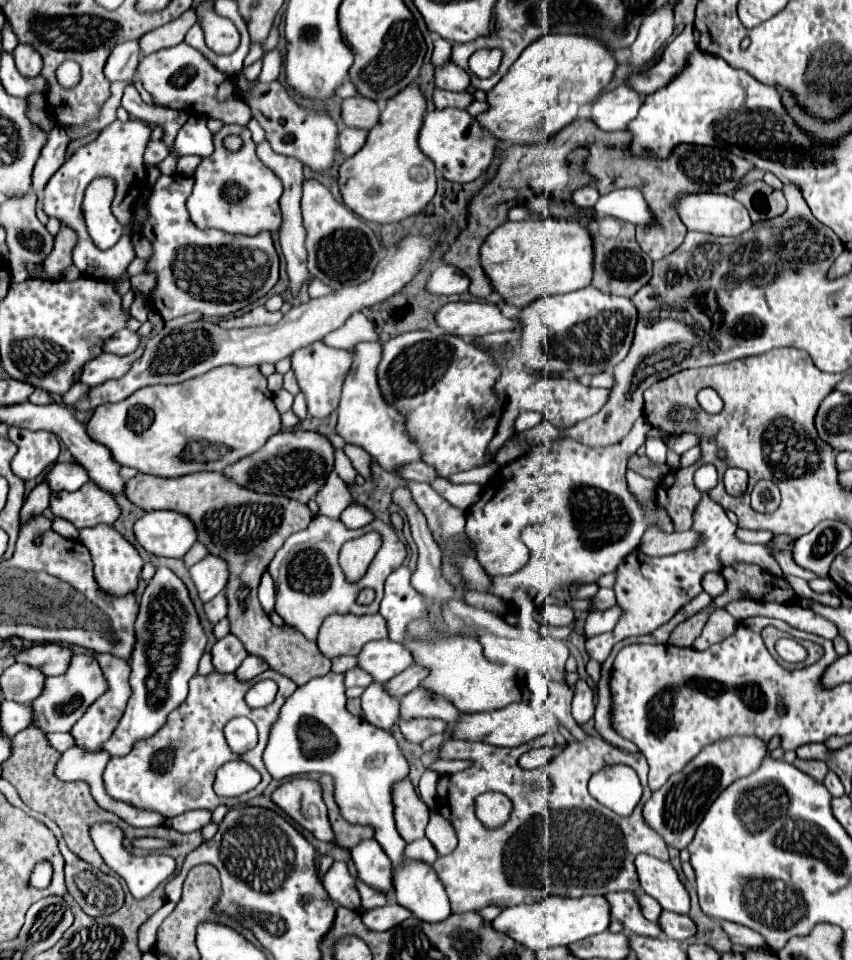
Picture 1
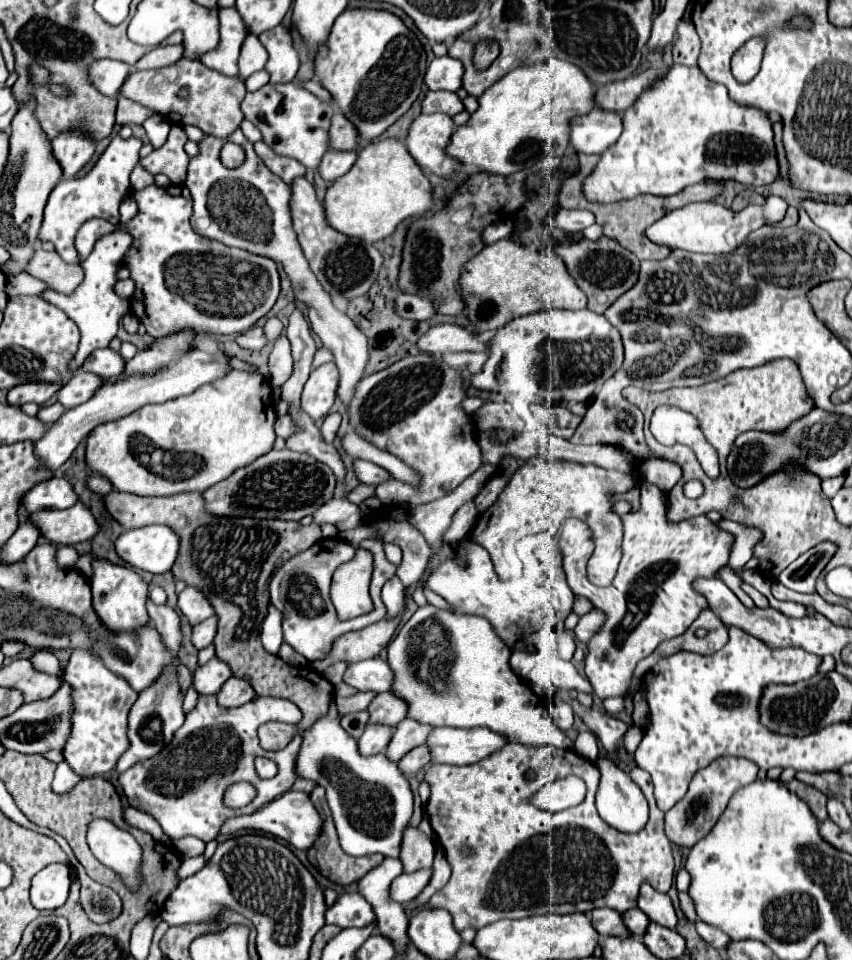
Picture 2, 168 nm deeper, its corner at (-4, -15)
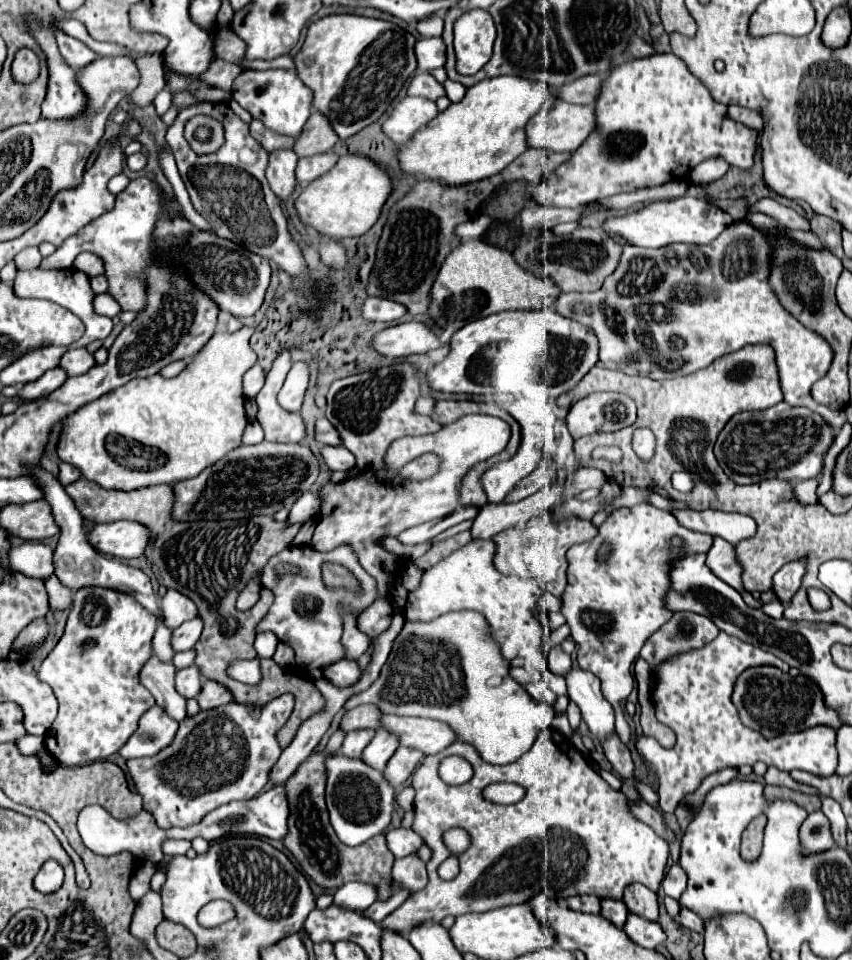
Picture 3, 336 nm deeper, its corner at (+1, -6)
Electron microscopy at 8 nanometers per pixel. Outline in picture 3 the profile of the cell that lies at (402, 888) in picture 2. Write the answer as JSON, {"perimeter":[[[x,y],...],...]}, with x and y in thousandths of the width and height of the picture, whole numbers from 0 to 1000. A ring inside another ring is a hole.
{"perimeter":[[[410,919],[400,923],[393,933],[393,942],[414,948],[431,948],[438,940],[442,940],[442,923],[433,923],[426,919]]]}

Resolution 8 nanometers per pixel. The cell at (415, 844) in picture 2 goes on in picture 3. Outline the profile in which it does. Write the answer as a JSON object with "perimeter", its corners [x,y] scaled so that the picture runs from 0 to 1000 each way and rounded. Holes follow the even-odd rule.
{"perimeter":[[[480,890],[461,900],[461,917],[468,919],[471,925],[489,929],[501,921],[501,904],[499,898],[489,890]]]}

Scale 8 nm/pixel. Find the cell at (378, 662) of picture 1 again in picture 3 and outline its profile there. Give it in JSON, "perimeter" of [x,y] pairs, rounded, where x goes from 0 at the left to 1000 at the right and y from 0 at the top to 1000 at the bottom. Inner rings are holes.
{"perimeter":[[[400,688],[381,698],[381,706],[393,715],[412,715],[424,706],[424,696],[419,688]]]}

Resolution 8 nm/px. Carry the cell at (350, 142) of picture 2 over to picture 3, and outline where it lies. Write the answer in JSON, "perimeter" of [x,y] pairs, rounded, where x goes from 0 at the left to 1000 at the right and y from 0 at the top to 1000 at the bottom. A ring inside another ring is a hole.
{"perimeter":[[[367,115],[356,140],[346,148],[346,158],[351,163],[367,163],[367,160],[386,158],[396,146],[398,144],[388,127],[374,115]]]}

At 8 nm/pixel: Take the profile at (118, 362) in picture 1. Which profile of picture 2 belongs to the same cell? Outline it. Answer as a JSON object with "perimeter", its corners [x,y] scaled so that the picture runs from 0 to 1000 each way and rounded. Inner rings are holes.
{"perimeter":[[[92,384],[80,399],[68,407],[68,420],[75,422],[77,426],[85,426],[94,420],[99,420],[101,416],[106,416],[106,411],[110,411],[120,401],[120,395],[115,395],[115,391],[106,391],[96,384]]]}

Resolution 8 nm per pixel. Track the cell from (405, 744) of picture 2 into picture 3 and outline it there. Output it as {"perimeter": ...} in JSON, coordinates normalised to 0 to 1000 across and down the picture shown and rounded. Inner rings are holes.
{"perimeter":[[[442,760],[440,769],[438,769],[438,771],[433,773],[433,777],[426,781],[424,790],[426,790],[433,798],[438,798],[438,800],[442,800],[442,802],[450,802],[452,796],[457,794],[457,790],[464,785],[466,779],[468,779],[468,777],[466,777],[466,769],[461,769],[454,760]]]}

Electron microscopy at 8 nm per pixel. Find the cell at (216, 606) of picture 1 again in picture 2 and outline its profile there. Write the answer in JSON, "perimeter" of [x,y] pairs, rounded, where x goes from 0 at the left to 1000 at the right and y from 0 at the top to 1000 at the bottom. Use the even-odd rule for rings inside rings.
{"perimeter":[[[246,643],[242,647],[237,647],[235,651],[225,653],[225,672],[230,676],[239,676],[244,672],[249,672],[249,666],[254,661],[254,643]]]}

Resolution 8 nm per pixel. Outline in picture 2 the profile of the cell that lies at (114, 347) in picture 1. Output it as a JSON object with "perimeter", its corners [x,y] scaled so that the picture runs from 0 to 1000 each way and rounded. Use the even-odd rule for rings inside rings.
{"perimeter":[[[115,364],[115,366],[108,366],[96,384],[103,386],[103,389],[110,389],[120,395],[124,393],[134,393],[134,391],[141,391],[143,389],[143,382],[146,382],[146,374],[141,372],[141,368],[131,366],[131,364]]]}

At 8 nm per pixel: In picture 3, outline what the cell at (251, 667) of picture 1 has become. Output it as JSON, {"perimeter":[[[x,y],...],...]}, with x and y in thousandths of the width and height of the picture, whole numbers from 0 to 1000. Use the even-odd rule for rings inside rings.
{"perimeter":[[[241,706],[236,723],[231,725],[231,729],[234,729],[236,740],[248,740],[248,738],[255,738],[259,733],[273,731],[273,723],[269,723],[269,719],[264,719],[264,715],[259,715],[257,710]]]}

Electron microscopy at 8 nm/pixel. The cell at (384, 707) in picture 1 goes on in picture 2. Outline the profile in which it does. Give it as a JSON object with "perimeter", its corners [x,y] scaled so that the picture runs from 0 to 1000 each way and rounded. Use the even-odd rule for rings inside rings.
{"perimeter":[[[430,755],[425,768],[420,770],[420,782],[425,786],[444,786],[453,780],[453,774],[458,774],[458,757],[444,757],[444,755]]]}

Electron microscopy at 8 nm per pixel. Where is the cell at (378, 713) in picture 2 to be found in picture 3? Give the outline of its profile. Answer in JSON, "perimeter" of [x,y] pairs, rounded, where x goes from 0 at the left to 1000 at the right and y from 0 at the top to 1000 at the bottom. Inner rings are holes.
{"perimeter":[[[426,733],[426,735],[419,735],[410,742],[405,742],[403,750],[400,750],[400,758],[405,763],[412,763],[412,760],[421,760],[421,758],[442,758],[442,752],[447,752],[447,742],[442,740],[442,735],[438,733]]]}

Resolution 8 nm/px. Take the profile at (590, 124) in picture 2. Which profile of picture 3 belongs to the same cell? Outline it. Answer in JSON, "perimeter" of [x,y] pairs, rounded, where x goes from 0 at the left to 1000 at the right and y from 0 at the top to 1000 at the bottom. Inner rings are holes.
{"perimeter":[[[654,106],[644,117],[635,115],[630,121],[626,121],[619,127],[619,146],[621,152],[626,154],[640,154],[649,158],[673,158],[691,140],[698,135],[701,121],[698,121],[698,110],[673,110],[668,106]]]}

